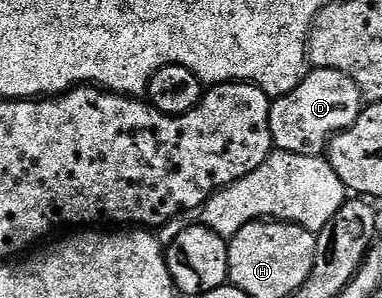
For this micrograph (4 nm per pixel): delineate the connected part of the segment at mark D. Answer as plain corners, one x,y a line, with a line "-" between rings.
334,68
313,69
287,95
269,106
269,126
273,144
282,154
295,157
320,157
329,148
335,133
348,129
361,113
364,97
350,76

